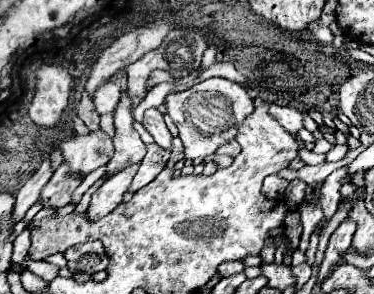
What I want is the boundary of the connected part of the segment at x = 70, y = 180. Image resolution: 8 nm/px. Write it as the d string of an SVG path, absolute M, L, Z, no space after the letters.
M61 163L61 167L57 167L57 171L53 173L51 181L45 185L43 193L41 193L41 201L45 207L63 207L71 201L73 191L81 185L83 177L73 177L73 173L69 173L69 165Z

